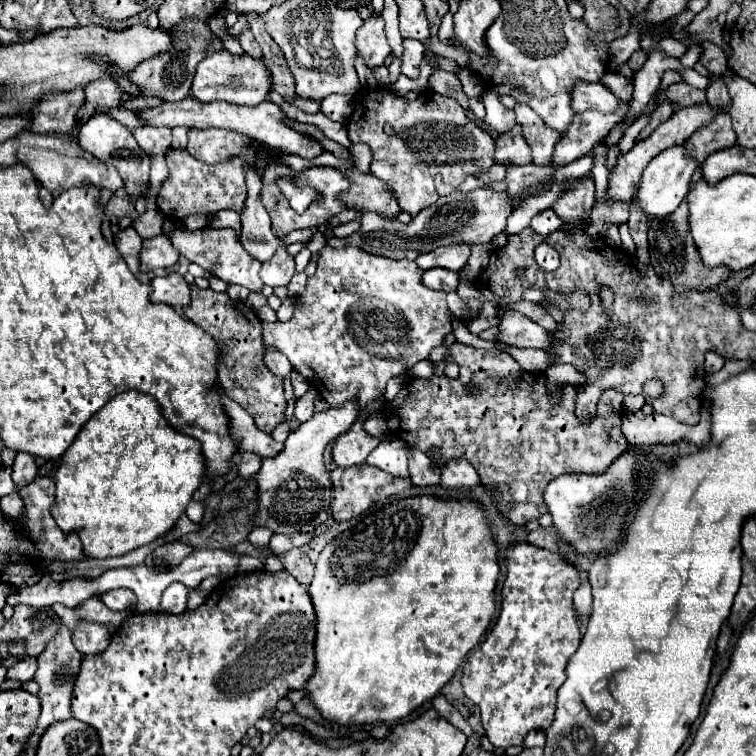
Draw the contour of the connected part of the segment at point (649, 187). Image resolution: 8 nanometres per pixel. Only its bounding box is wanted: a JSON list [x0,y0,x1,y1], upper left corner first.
[638,144,698,218]

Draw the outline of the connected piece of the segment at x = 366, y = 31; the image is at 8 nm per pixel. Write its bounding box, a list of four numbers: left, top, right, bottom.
[356,12,388,68]

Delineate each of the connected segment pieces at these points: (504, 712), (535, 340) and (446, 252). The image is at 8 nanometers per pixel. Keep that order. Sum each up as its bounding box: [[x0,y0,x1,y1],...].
[[462,544,582,750],[498,312,554,350],[416,244,470,272]]

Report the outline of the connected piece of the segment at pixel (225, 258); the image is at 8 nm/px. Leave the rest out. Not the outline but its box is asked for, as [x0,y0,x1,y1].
[170,228,264,290]

